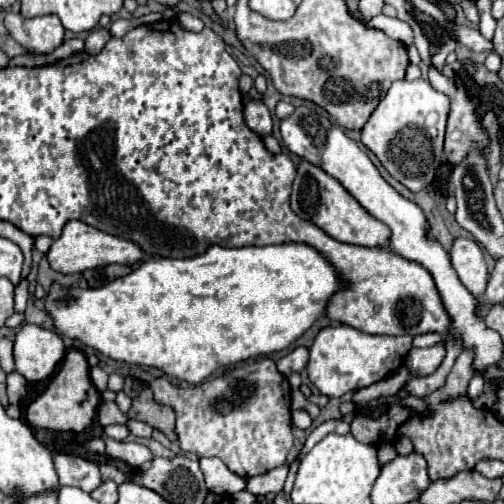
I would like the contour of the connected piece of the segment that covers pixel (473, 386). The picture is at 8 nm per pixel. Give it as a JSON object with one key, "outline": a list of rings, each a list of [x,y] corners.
{"outline":[[[475,375],[471,379],[471,383],[469,383],[469,395],[471,395],[471,399],[475,401],[477,397],[483,395],[483,391],[485,391],[485,379],[481,375]]]}

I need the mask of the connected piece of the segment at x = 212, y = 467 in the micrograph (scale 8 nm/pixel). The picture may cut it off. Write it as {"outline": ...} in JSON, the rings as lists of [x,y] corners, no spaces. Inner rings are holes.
{"outline":[[[201,457],[199,459],[201,471],[205,475],[207,489],[213,493],[225,493],[225,491],[239,491],[245,489],[247,481],[233,471],[227,469],[227,465],[219,457]]]}

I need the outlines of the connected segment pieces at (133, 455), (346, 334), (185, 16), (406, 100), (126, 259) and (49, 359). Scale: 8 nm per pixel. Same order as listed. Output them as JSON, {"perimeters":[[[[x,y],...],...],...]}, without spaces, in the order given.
{"perimeters":[[[[103,437],[105,441],[105,451],[107,455],[127,461],[133,467],[141,467],[147,461],[151,461],[151,451],[139,443],[127,443],[127,441],[117,441],[111,437]]],[[[349,325],[325,327],[309,349],[309,381],[327,397],[341,397],[349,391],[367,387],[397,371],[411,349],[409,335],[367,335]]],[[[181,13],[177,19],[179,19],[181,27],[187,31],[203,31],[205,29],[205,23],[199,17],[193,17],[189,13]]],[[[417,79],[417,81],[395,81],[387,95],[379,101],[375,111],[371,113],[369,121],[361,129],[361,141],[363,145],[377,155],[381,165],[387,169],[387,173],[403,183],[411,191],[423,191],[429,183],[435,179],[435,169],[445,161],[443,155],[443,139],[445,139],[445,123],[447,123],[447,113],[449,113],[449,99],[447,95],[435,91],[427,81]]],[[[73,219],[73,221],[67,221],[61,235],[57,239],[53,239],[45,257],[51,265],[51,269],[55,269],[59,273],[81,273],[85,269],[95,269],[95,267],[103,267],[103,265],[111,265],[111,263],[133,265],[135,261],[141,261],[145,255],[135,243],[119,239],[109,233],[103,233],[83,221]]],[[[23,325],[15,337],[15,371],[27,381],[49,379],[57,363],[65,357],[63,339],[37,325]]]]}

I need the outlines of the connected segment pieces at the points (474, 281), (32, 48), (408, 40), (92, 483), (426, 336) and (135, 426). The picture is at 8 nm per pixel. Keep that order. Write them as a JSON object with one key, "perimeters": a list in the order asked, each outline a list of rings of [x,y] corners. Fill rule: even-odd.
{"perimeters":[[[[455,239],[449,251],[451,263],[461,279],[461,283],[475,295],[481,297],[487,287],[487,265],[481,247],[473,239]]],[[[9,13],[5,17],[5,27],[9,29],[11,37],[31,55],[53,53],[65,41],[65,29],[57,15],[25,19],[19,13]]],[[[375,15],[366,22],[366,25],[370,28],[381,29],[389,37],[399,39],[405,45],[413,43],[413,29],[411,29],[409,23],[405,23],[401,19],[393,19],[393,17],[387,17],[387,15]]],[[[53,453],[53,465],[59,475],[59,485],[79,487],[91,493],[101,483],[99,467],[87,459],[75,455],[71,457],[67,453]]],[[[423,333],[423,335],[413,337],[413,347],[431,347],[439,341],[443,341],[441,333]]],[[[131,419],[131,423],[127,423],[127,427],[129,427],[129,431],[131,431],[133,435],[145,437],[145,439],[151,439],[151,435],[153,435],[153,431],[155,431],[151,425],[147,425],[147,423],[143,423],[143,421],[133,421],[133,419]]]]}

